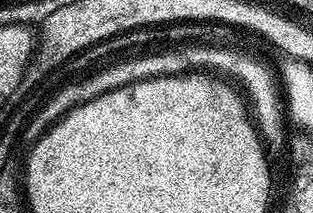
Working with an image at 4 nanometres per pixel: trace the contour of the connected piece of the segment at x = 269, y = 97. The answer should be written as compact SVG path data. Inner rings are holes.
M184 43L181 44L179 47L168 47L168 50L165 51L165 53L150 53L154 51L148 51L145 53L148 53L145 55L145 57L132 57L136 55L128 55L125 56L123 59L116 59L112 62L113 65L110 65L111 63L105 64L103 67L97 68L95 71L89 72L87 75L80 75L77 76L75 79L77 81L72 81L69 83L69 85L64 85L61 87L60 90L57 91L56 94L53 95L52 98L49 99L48 102L45 103L44 106L41 107L40 110L37 111L36 114L33 115L32 118L28 121L28 126L24 129L24 137L26 140L28 140L28 143L35 143L36 140L38 140L39 137L43 137L45 133L48 132L49 129L52 128L53 125L56 124L57 121L60 120L61 117L65 117L65 115L71 111L71 109L76 109L79 105L85 105L86 103L90 103L94 99L98 99L102 95L106 95L110 91L114 91L115 89L121 89L122 87L126 87L127 85L136 85L139 81L149 81L150 79L154 79L155 77L178 77L185 73L194 73L197 71L211 71L213 74L219 75L221 78L227 79L229 82L235 83L239 88L242 90L243 96L246 98L247 104L250 106L250 113L251 116L254 118L254 124L263 140L266 142L267 148L269 150L272 149L280 149L282 150L285 148L286 145L286 136L284 137L284 123L286 124L286 105L285 102L282 100L282 89L281 86L278 84L277 78L274 76L273 70L270 68L270 70L267 69L266 66L263 65L262 62L259 61L256 57L251 57L248 51L241 51L237 48L235 49L219 49L217 46L210 46L205 44L197 44L197 43Z

